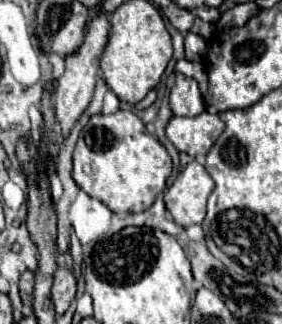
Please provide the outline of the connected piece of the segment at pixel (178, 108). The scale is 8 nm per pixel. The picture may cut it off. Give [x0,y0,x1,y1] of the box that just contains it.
[169,73,205,117]

